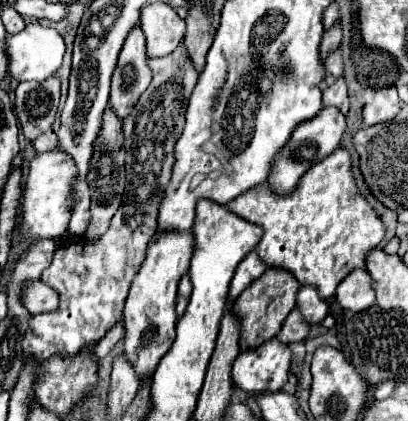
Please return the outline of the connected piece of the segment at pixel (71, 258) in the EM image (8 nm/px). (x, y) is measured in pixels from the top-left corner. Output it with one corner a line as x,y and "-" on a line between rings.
184,42
164,58
150,58
148,64
154,72
152,82
124,120
126,198
102,238
84,242
84,246
82,240
80,244
76,240
56,248
52,264
42,272
42,282
60,294
60,308
54,314
32,316
26,342
22,344
24,358
36,356
38,360
48,360
52,354
72,356
84,350
84,346
102,340
114,322
122,320
132,278
141,267
148,242
156,234
160,204
176,160
174,146
178,134
182,134
188,100
200,76

